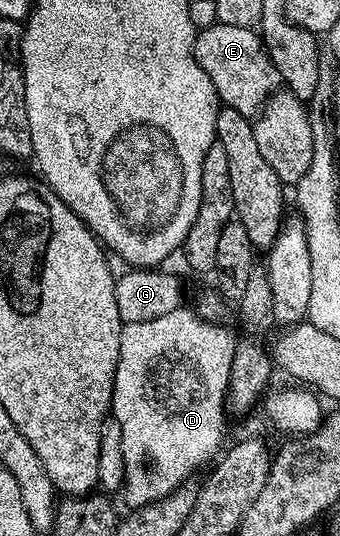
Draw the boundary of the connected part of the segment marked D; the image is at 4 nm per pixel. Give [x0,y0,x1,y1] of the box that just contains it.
[110,308,235,509]

